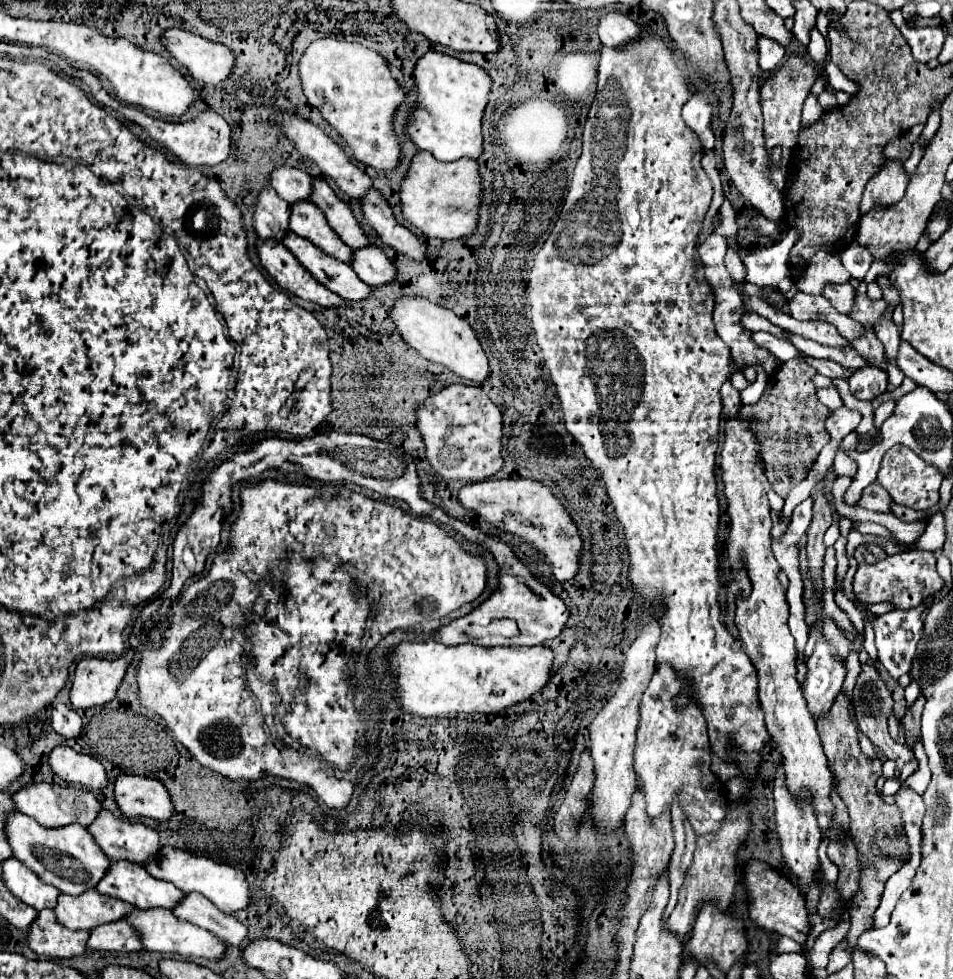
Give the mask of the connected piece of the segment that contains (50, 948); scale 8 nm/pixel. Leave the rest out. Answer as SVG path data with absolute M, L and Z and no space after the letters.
M45 909L39 913L37 921L27 933L29 947L53 959L71 959L75 955L83 955L87 951L89 931L71 931L57 923L53 911Z

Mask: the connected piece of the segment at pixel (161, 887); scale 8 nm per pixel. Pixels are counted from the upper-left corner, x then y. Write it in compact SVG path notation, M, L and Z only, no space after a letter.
M125 861L113 863L109 875L105 875L105 879L101 879L97 885L97 891L133 903L139 909L173 909L185 897L185 893L173 883L155 879L147 873L145 867L137 867L135 863Z

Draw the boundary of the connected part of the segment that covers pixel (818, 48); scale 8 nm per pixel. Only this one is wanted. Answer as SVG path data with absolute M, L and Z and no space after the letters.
M817 29L811 31L811 43L807 47L807 53L811 59L815 59L815 65L823 67L827 61L827 41L821 37L821 33Z

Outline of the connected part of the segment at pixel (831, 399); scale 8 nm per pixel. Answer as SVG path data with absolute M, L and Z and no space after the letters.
M834 388L818 389L816 395L819 401L830 410L835 410L843 406L843 402L839 396L839 393Z

